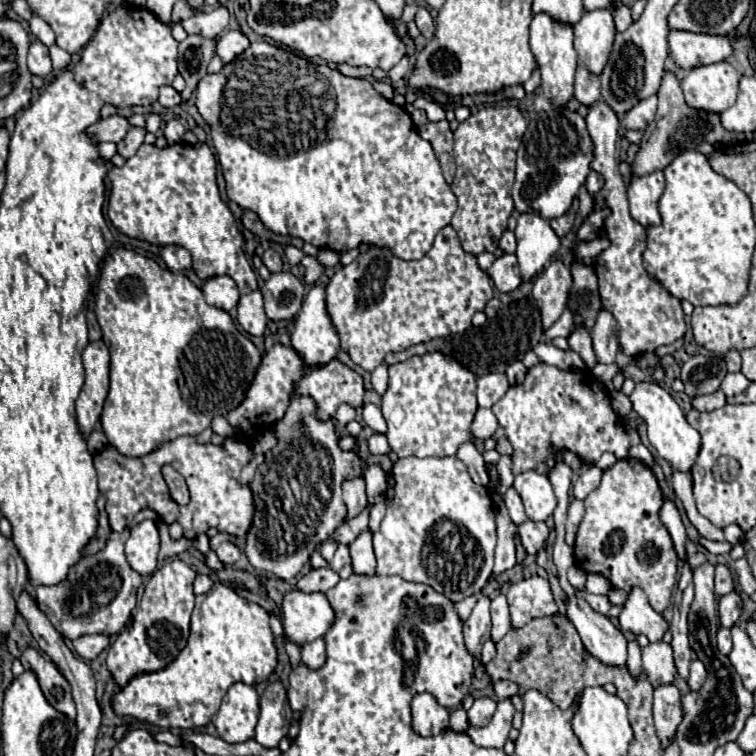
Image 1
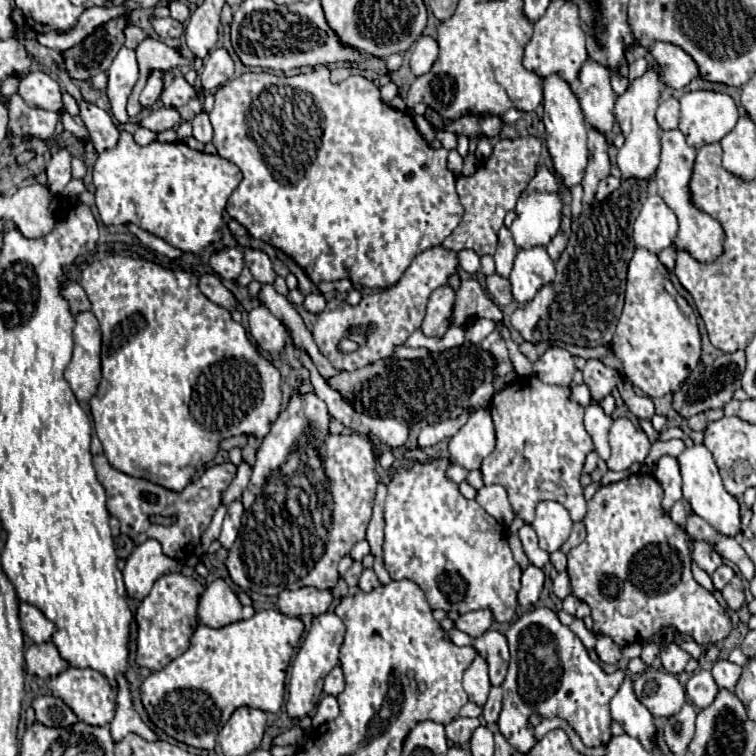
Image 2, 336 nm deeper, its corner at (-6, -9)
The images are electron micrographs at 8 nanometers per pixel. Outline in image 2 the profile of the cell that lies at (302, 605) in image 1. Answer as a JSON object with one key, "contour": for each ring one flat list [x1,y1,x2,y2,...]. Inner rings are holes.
{"contour":[[325,612,313,620,313,626,311,626,307,638,303,640,303,644,297,652,297,658,293,662,293,670,291,670,289,700,285,706,289,718,299,720,315,710,317,702,321,700,323,678,335,668,335,664,339,664,339,648,343,644,343,636,345,636,345,626,333,612]]}

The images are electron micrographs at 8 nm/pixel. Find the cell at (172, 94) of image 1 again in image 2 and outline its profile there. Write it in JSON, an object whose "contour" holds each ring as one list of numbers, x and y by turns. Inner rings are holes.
{"contour":[[183,76,173,78,171,84,163,88,163,94,161,94,161,100,167,108,181,108,191,98,195,98,195,90,191,84,187,84,187,80]]}

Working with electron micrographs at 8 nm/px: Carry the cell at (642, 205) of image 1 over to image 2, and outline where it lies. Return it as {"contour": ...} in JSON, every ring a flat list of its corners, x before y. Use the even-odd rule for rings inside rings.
{"contour":[[649,194,633,226,633,242,653,254,673,246,677,236,677,216,659,194]]}

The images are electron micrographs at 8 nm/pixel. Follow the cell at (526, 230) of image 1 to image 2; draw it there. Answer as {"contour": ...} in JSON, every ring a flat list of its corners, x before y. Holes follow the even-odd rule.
{"contour":[[545,248,519,250,509,282,513,298,519,304,529,302,545,284,551,284,555,278,555,264,549,258]]}

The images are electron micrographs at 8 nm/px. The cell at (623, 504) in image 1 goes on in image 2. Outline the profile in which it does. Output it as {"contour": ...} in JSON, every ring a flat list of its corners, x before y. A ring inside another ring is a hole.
{"contour":[[631,474,625,480,597,488,595,496,587,502,587,514,583,520,587,526,587,538,567,554,567,574,573,596,589,604,593,618,591,630,609,636,619,648,647,640,657,628,675,628,691,634,701,646,719,644,733,628,731,618,717,598,695,582,691,574,689,536,685,528,671,518,665,518,661,500,661,486,651,474]]}

